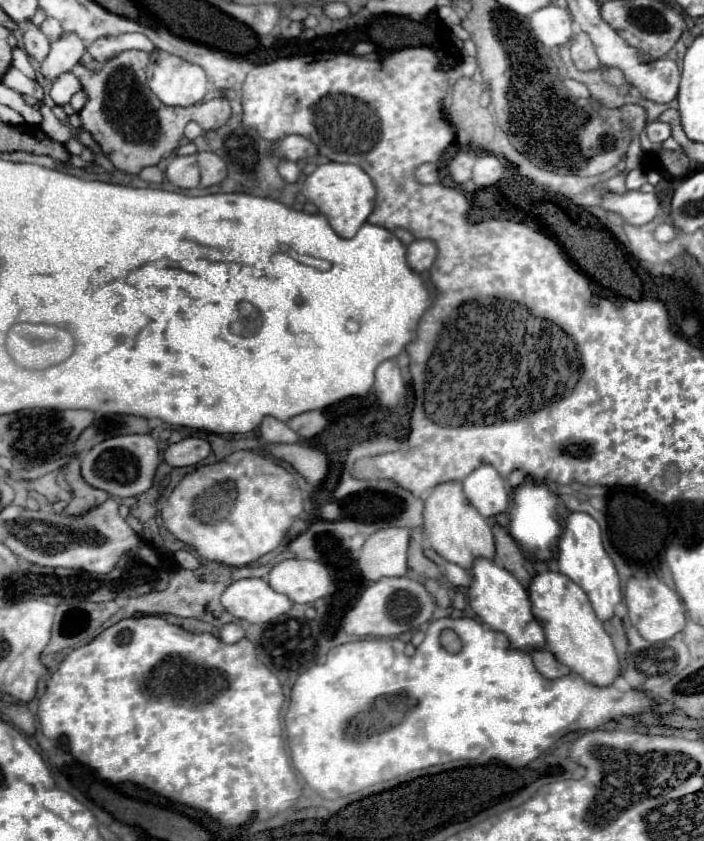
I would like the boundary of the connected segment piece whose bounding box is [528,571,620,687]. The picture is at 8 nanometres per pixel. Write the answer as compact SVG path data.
M546 571L538 573L532 579L528 595L532 601L532 611L544 627L550 653L554 653L558 661L562 661L570 671L578 673L584 681L590 681L598 687L612 685L614 679L620 675L620 661L612 639L604 631L602 623L596 619L596 613L590 607L586 593L566 575Z

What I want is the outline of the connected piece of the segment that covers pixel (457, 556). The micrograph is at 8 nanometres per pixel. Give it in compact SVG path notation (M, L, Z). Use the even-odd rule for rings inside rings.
M440 483L428 495L424 503L424 531L430 539L432 549L446 561L470 569L474 557L494 559L494 533L488 523L470 503L466 503L460 483Z

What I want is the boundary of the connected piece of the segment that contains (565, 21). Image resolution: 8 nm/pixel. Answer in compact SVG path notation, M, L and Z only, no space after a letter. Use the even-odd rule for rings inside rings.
M546 5L530 15L530 25L538 41L546 47L558 47L572 39L572 17L566 9L556 5Z

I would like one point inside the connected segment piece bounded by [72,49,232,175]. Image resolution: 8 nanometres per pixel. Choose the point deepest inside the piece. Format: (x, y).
(134, 129)

